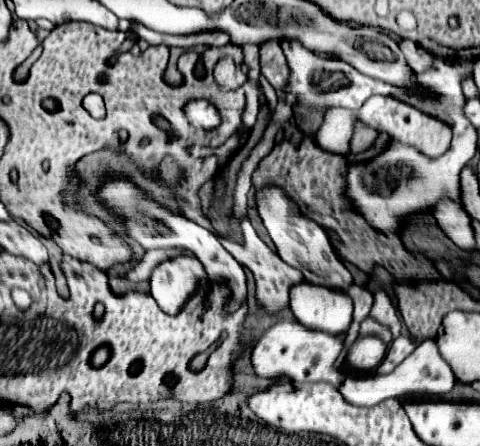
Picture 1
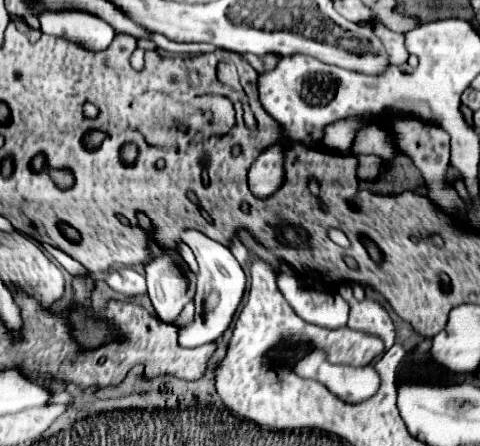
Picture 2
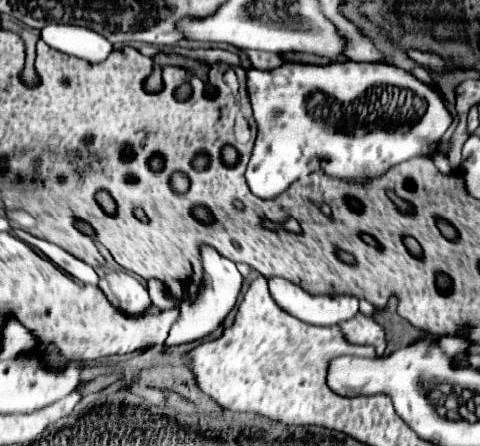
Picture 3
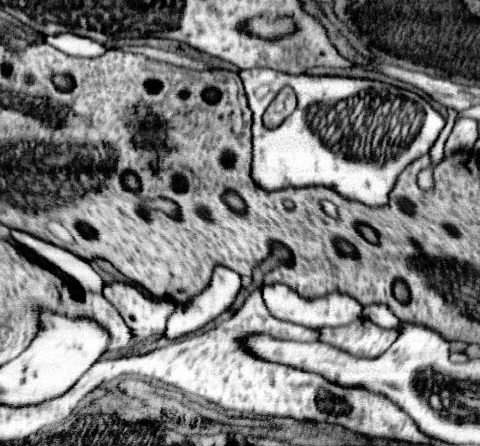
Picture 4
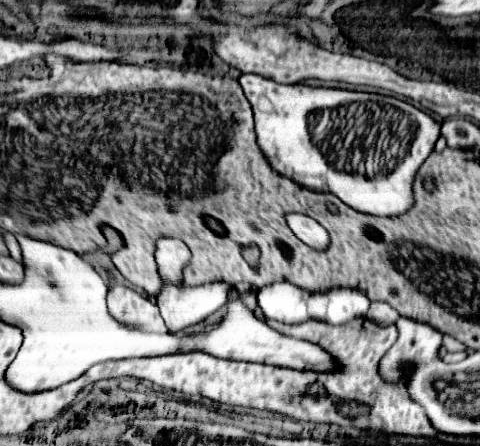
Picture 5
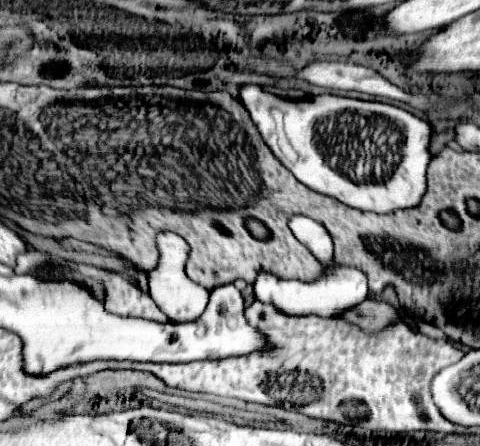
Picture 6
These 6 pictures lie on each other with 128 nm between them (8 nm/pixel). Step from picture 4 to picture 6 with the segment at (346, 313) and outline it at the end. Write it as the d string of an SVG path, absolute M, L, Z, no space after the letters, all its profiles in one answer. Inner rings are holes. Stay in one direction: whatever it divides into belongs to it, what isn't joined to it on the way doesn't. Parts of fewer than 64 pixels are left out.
M326 268L328 274L320 276L312 284L300 280L280 280L278 276L260 272L254 284L256 300L264 304L272 304L278 312L288 316L320 316L320 318L340 318L346 310L356 308L368 298L366 276L358 268Z

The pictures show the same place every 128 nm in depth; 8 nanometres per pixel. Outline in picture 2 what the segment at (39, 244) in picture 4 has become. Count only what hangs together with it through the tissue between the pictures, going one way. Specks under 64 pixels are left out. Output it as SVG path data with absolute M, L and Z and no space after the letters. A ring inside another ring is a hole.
M44 244L44 248L72 274L72 276L86 276L88 274L88 270L80 264L80 262L76 262L74 258L70 258L68 254L64 254L64 252L60 252L58 248L54 248L54 246L48 246L48 244Z

